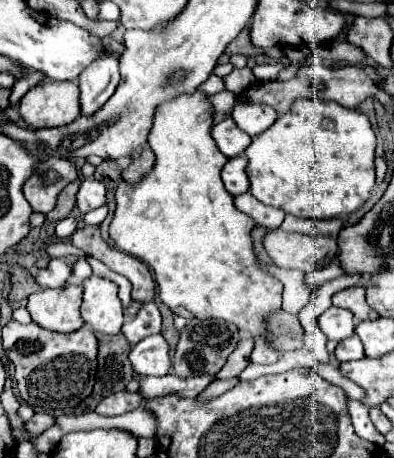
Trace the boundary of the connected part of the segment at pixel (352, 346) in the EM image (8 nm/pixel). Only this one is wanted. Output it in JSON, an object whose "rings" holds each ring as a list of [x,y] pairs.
{"rings":[[[353,335],[353,337],[349,337],[349,339],[339,341],[339,345],[337,345],[337,349],[335,349],[335,357],[337,357],[341,363],[347,363],[347,361],[355,361],[355,359],[365,357],[365,355],[363,355],[363,345],[361,345],[359,337]]]}

